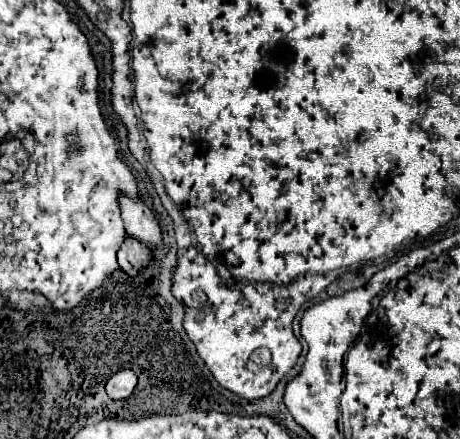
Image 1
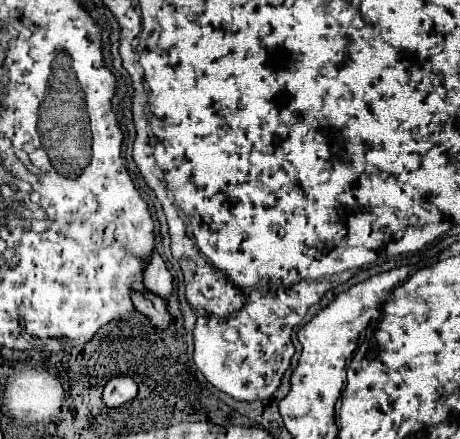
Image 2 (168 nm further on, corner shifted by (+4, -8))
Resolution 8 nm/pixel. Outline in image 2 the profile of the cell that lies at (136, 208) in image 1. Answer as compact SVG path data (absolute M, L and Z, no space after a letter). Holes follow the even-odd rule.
M152 250L152 258L144 266L144 286L150 292L156 292L160 298L166 298L172 290L172 276L156 250Z

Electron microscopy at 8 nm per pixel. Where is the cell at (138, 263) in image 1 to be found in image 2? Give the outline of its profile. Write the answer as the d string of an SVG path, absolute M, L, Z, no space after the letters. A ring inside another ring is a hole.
M132 290L132 304L138 312L146 314L156 328L166 328L170 324L170 316L166 312L166 302L158 298L158 294L152 294L150 290L138 292Z

